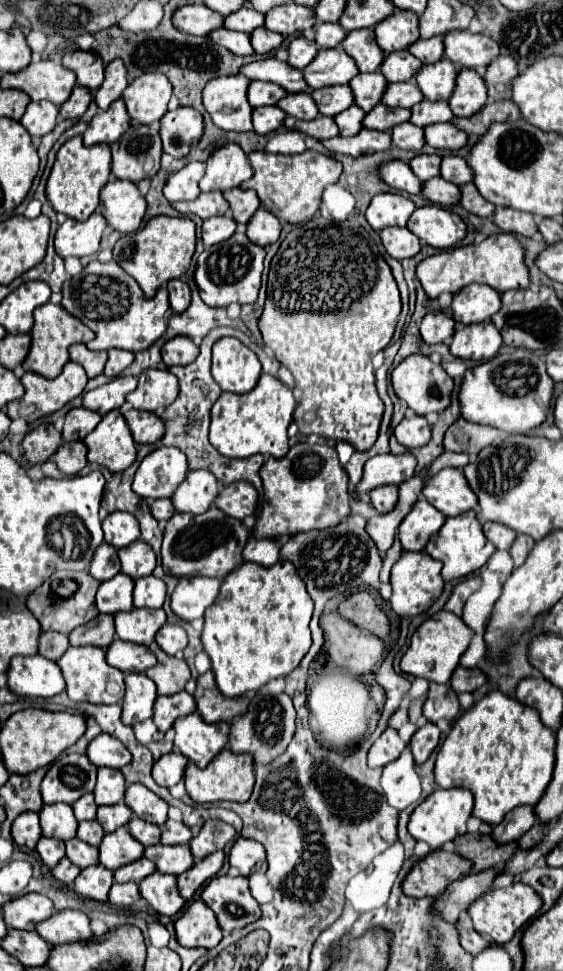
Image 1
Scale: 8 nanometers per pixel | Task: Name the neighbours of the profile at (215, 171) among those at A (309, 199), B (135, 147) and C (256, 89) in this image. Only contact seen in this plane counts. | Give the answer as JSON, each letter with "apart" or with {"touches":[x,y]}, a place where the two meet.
{"A":{"touches":[251,168]},"B":"apart","C":"apart"}

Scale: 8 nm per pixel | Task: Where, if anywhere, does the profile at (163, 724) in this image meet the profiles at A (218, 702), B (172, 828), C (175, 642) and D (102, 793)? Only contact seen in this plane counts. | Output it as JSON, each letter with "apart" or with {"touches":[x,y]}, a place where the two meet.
{"A":{"touches":[195,701]},"B":"apart","C":"apart","D":"apart"}

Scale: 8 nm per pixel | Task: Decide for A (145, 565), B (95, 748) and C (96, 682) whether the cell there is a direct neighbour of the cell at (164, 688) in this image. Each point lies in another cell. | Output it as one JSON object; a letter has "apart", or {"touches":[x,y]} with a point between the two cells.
{"A":"apart","B":"apart","C":"apart"}

